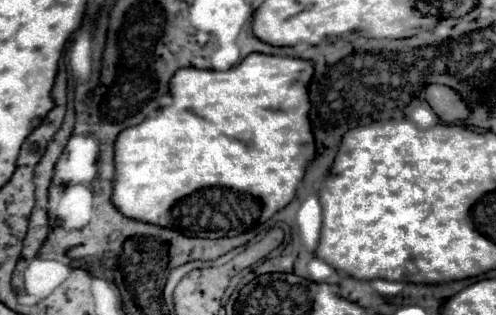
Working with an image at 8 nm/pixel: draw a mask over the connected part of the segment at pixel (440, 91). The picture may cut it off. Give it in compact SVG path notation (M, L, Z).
M426 86L426 102L432 106L432 110L440 116L442 122L466 120L470 116L468 104L450 86Z

